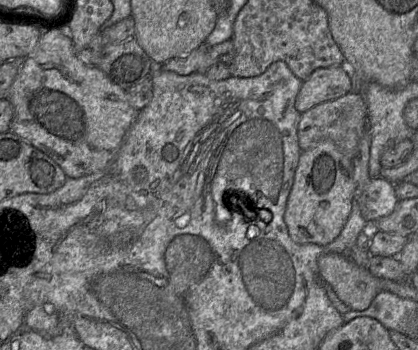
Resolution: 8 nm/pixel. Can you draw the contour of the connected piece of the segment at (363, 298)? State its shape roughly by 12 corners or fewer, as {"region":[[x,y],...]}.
{"region":[[342,254],[318,259],[319,274],[354,311],[369,308],[381,280]]}

